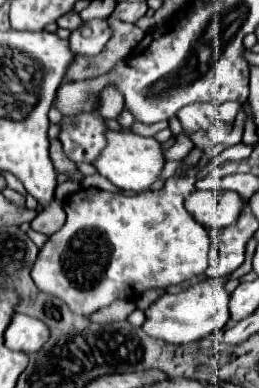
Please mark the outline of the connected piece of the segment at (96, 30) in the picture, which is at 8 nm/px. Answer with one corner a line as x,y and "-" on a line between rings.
90,19
72,31
70,47
76,55
96,55
106,47
110,37
112,29
106,19

